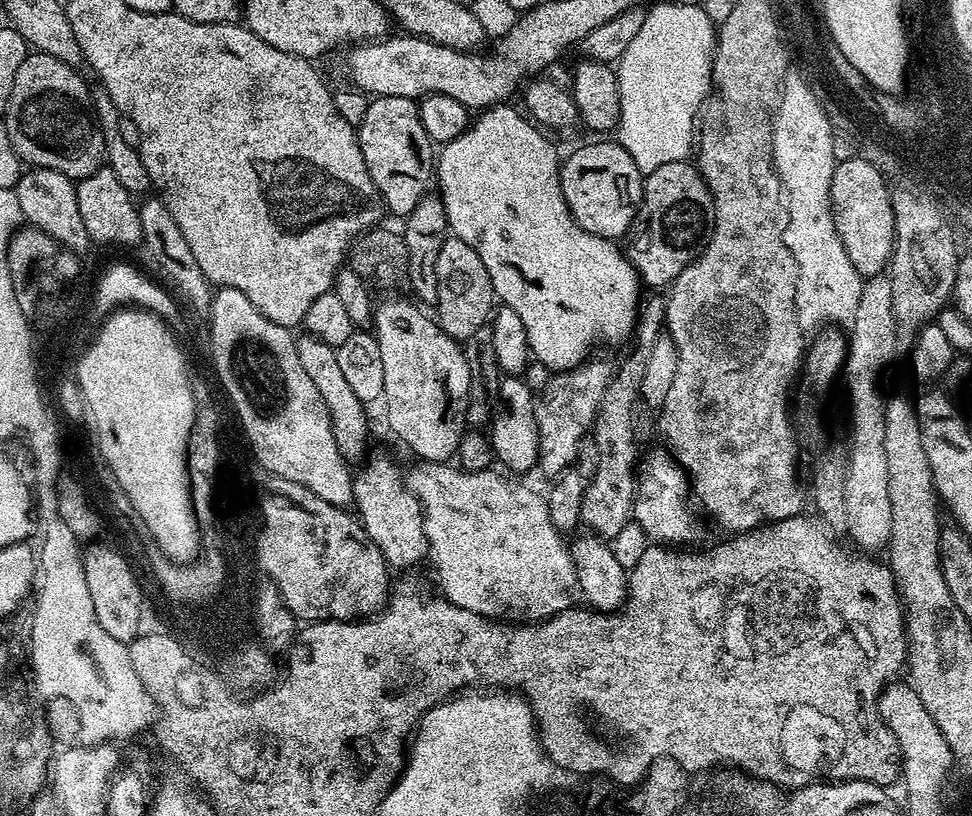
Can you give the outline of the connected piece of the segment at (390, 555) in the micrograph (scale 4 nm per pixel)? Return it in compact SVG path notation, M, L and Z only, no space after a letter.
M386 453L371 456L367 457L366 463L359 469L361 472L357 471L352 481L355 511L364 525L365 534L372 539L374 546L378 546L389 565L393 569L412 568L423 556L425 559L429 555L420 499L412 492L402 468L400 472L399 466Z

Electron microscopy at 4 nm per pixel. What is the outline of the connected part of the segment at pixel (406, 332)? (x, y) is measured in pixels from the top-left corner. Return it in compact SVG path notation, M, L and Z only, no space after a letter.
M384 300L381 304L379 301L374 308L374 335L382 350L382 371L386 377L382 405L393 434L416 458L424 462L448 462L459 453L460 440L466 431L468 397L471 394L470 366L463 347L451 340L429 313L428 317L420 312L424 310L419 303L408 300Z

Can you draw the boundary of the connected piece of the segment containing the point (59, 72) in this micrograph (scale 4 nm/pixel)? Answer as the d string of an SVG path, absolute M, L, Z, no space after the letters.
M29 51L14 74L14 90L10 90L10 102L3 109L2 123L10 134L10 146L25 165L58 170L78 182L105 163L104 135L92 107L92 89L77 69L56 56Z

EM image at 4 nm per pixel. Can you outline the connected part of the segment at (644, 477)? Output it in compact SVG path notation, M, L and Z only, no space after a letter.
M671 451L656 452L648 461L643 461L638 472L636 481L636 501L632 504L632 514L634 523L642 526L644 533L648 535L649 541L660 546L688 546L696 536L696 520L692 517L692 512L688 509L690 504L690 481L683 468L676 462L676 457Z

